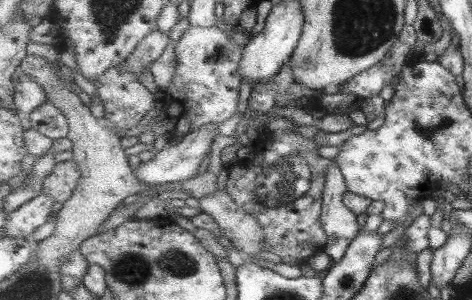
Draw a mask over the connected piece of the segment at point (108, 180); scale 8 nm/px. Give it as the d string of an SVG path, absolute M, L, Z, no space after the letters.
M27 55L19 68L22 73L34 77L46 89L50 97L49 102L55 104L67 116L70 123L68 138L74 141L73 159L83 173L77 191L55 215L54 232L38 243L37 260L41 262L43 269L61 273L61 260L71 256L71 253L79 252L83 243L94 237L101 224L109 220L109 213L122 205L123 199L149 191L151 188L137 177L129 165L121 138L111 129L104 127L102 120L91 113L91 109L83 104L79 95L65 86L56 65L44 57Z

